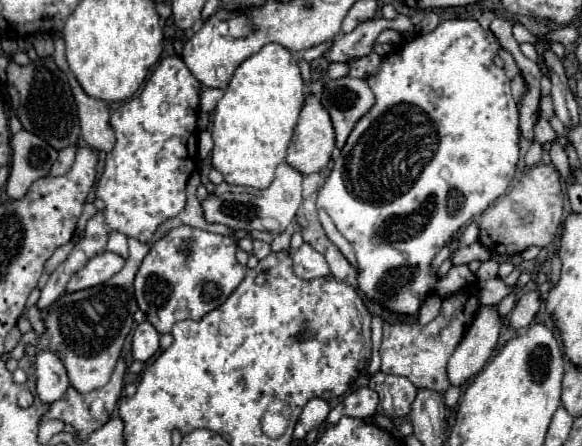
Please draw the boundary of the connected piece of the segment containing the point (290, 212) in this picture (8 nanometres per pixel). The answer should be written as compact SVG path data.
M280 163L276 167L276 175L270 187L258 191L250 187L234 187L226 181L220 183L208 199L202 201L204 217L208 223L222 223L230 229L246 229L246 231L270 231L272 235L280 235L296 217L296 211L302 203L302 179L304 175L298 173L288 163Z

